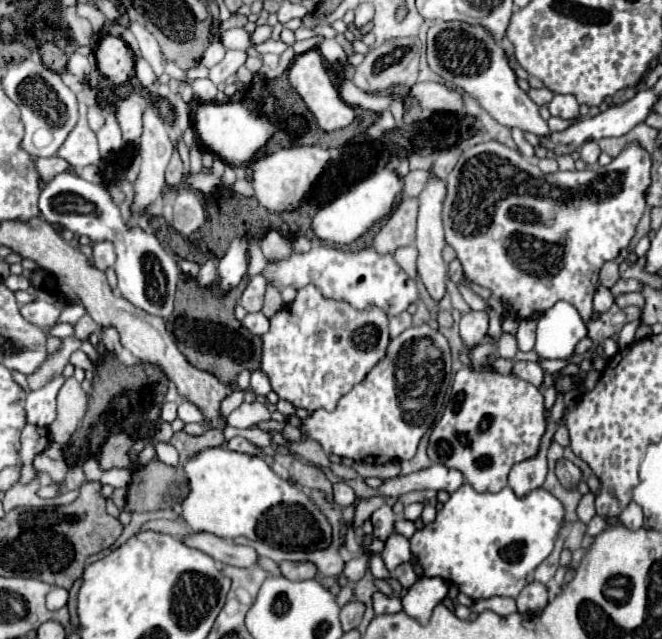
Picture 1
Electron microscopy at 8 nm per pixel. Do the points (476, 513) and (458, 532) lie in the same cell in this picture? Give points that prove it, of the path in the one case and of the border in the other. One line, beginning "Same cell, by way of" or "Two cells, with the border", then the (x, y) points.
Same cell, by way of (468, 524)

